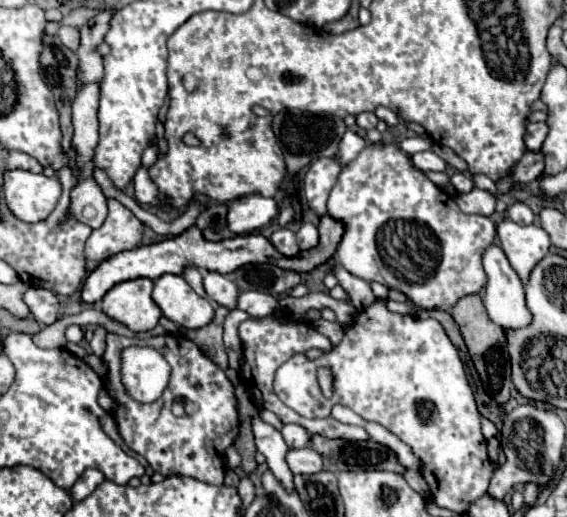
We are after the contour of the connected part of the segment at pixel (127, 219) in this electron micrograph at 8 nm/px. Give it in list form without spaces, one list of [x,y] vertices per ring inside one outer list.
[[[109,199],[109,215],[105,223],[95,229],[85,241],[85,257],[93,261],[105,261],[107,257],[135,249],[143,239],[145,225],[119,201]]]

